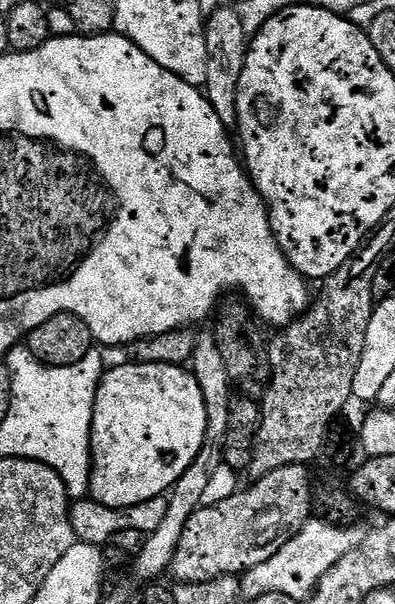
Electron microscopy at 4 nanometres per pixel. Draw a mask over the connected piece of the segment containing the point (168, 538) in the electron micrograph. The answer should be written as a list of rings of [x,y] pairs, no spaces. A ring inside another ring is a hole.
[[[200,333],[195,340],[193,356],[189,363],[189,369],[194,374],[197,384],[201,384],[201,396],[205,396],[205,412],[207,413],[207,441],[203,443],[197,460],[174,484],[169,494],[165,520],[157,524],[152,534],[146,535],[141,556],[133,567],[133,573],[143,580],[157,580],[162,573],[165,574],[171,567],[171,560],[177,550],[177,544],[181,538],[181,532],[185,530],[185,524],[189,516],[202,503],[205,484],[209,484],[211,473],[221,465],[221,446],[228,426],[232,425],[231,418],[231,394],[233,390],[231,381],[225,368],[225,360],[221,360],[221,348],[217,348],[214,333]]]

